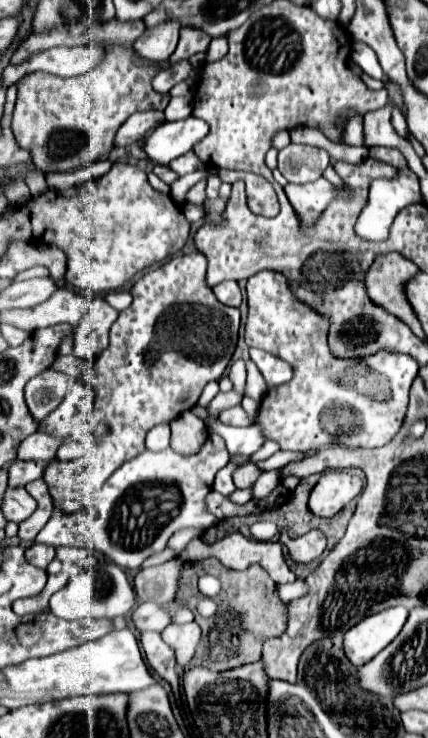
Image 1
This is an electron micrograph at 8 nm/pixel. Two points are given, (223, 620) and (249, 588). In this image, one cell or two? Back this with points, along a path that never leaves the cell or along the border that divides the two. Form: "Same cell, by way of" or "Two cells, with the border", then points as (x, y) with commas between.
Same cell, by way of (234, 604)

